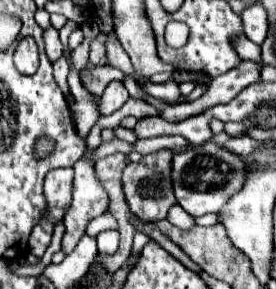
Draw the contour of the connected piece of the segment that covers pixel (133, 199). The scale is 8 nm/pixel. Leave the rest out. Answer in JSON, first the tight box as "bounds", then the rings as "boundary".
{"bounds":[121,149,175,221],"boundary":[[[161,149],[151,155],[143,155],[141,161],[129,163],[121,175],[123,195],[131,213],[141,221],[161,221],[165,219],[171,205],[175,205],[175,195],[171,187],[171,159],[173,151]]]}

